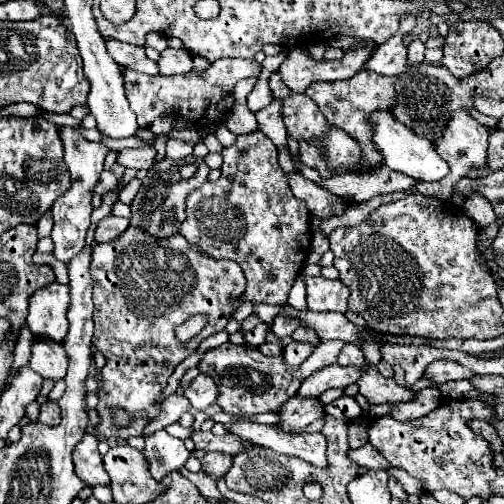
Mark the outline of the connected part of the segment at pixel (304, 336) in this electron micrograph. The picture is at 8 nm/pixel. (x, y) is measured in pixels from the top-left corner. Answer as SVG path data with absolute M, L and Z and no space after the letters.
M299 328L299 330L293 334L293 340L297 340L297 342L307 342L307 344L317 344L317 342L319 342L317 334L313 334L313 330L309 330L309 328Z

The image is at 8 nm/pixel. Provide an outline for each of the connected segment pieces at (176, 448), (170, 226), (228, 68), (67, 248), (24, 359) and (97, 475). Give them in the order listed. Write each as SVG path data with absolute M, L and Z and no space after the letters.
M159 430L151 436L145 436L145 456L149 458L151 476L161 480L173 470L181 470L189 458L189 450L183 440L169 436L165 430Z
M189 156L181 162L165 158L155 168L147 170L141 188L131 202L131 226L141 226L149 236L157 238L169 238L173 234L179 234L179 226L185 222L185 200L191 190L199 188L207 180L207 174L209 166L203 162L203 158L195 156Z
M221 58L213 62L207 70L197 72L191 70L181 76L147 76L133 70L127 70L123 74L125 78L125 96L131 104L131 110L137 114L137 124L141 128L149 128L157 116L171 114L173 118L187 120L189 124L203 128L209 122L219 122L225 114L219 110L219 104L229 96L235 88L235 84L243 78L259 78L261 76L261 64L257 60L241 60L241 58Z
M57 126L57 132L61 136L63 148L65 148L65 164L67 164L69 174L71 174L69 190L53 204L53 210L51 210L53 220L55 220L53 234L51 234L51 238L55 242L53 254L61 262L69 262L75 254L81 252L81 248L85 244L85 234L87 234L87 230L91 226L93 188L95 188L97 180L99 180L99 174L103 172L103 160L105 160L105 154L109 150L103 142L85 140L79 130L81 130L79 126Z
M27 326L21 328L21 334L19 334L19 340L17 340L17 346L15 346L15 362L13 362L13 368L9 370L9 378L13 378L13 374L17 372L17 366L25 366L29 364L29 342L31 342L31 330Z
M85 434L83 440L75 446L73 462L75 462L75 474L86 485L90 487L109 485L110 478L103 468L103 460L97 450L97 438L93 434Z

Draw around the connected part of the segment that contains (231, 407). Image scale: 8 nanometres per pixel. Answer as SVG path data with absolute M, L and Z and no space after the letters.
M343 340L321 342L313 350L313 354L301 366L287 366L281 356L269 358L269 356L263 356L259 350L249 350L245 346L237 346L237 344L227 342L223 346L207 350L197 368L203 374L209 374L221 386L221 398L219 398L217 404L225 412L229 412L229 414L273 412L273 410L279 410L279 406L287 398L295 396L295 392L299 390L301 382L307 376L311 376L319 368L335 364L335 360L337 360L337 356L339 356L339 352L341 352L343 346L345 346Z

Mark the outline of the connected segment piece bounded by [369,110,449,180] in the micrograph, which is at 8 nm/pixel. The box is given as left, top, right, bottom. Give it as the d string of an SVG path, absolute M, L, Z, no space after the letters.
M375 110L369 116L369 126L373 128L373 138L371 140L373 140L375 148L377 148L377 152L381 152L383 164L389 166L391 170L407 174L407 176L411 176L415 180L441 180L441 178L445 178L449 174L449 166L437 154L435 146L429 140L413 134L413 130L409 130L401 122L395 122L391 112Z

